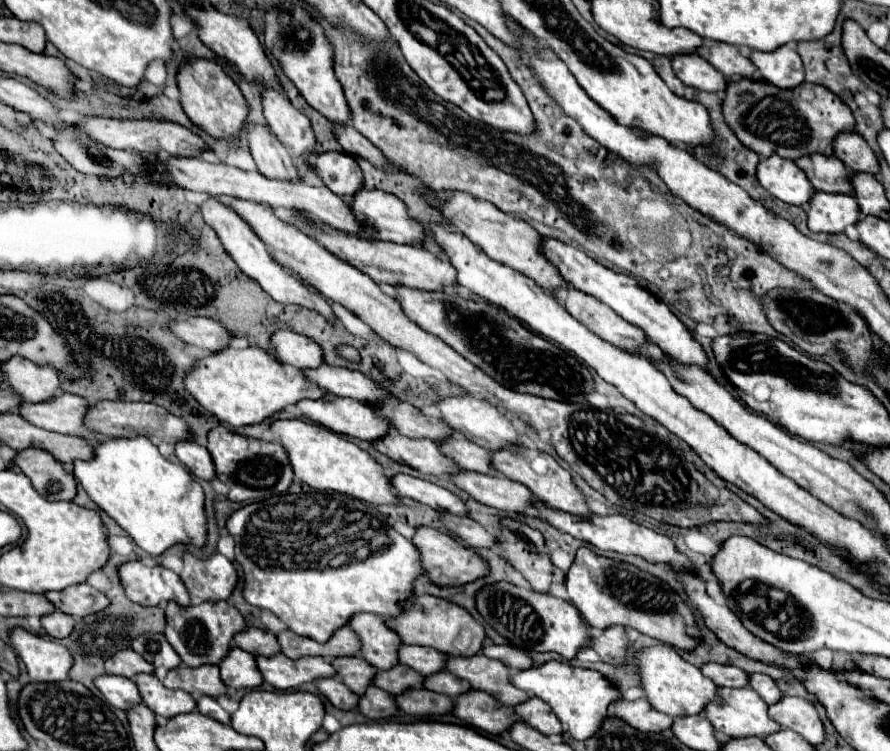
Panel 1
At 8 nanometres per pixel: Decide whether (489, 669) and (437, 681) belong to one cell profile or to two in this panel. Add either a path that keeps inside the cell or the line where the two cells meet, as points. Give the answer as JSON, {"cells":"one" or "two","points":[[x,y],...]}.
{"cells":"two","points":[[445,669],[449,670],[451,673],[454,673],[454,676],[458,676],[458,678],[463,678],[464,680],[467,680],[470,683],[471,689]]}

